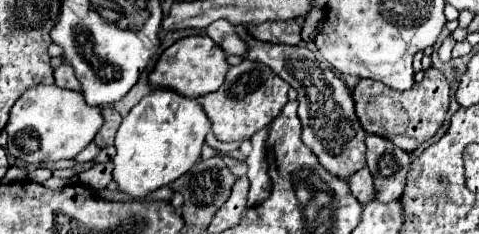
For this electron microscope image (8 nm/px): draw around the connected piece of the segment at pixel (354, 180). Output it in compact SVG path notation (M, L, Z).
M367 167L359 169L357 173L353 173L349 177L349 187L351 187L351 193L357 197L357 201L361 205L369 203L375 199L375 193L373 193L373 177L369 173Z

